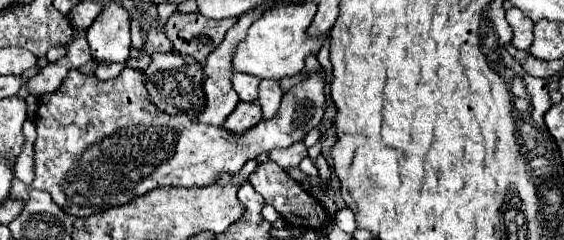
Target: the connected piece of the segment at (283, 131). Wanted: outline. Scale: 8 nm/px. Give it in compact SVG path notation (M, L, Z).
M126 67L118 77L108 81L98 81L94 75L82 75L80 71L70 71L62 85L54 93L40 97L34 125L38 131L34 143L36 177L32 189L48 191L58 207L74 217L90 217L98 211L124 205L138 195L146 195L158 187L206 187L212 185L222 173L238 173L246 161L256 159L260 153L272 151L276 147L290 147L302 141L304 135L314 129L324 115L324 71L310 73L302 83L284 93L282 105L272 119L260 121L246 133L232 133L224 127L196 123L186 115L166 115L152 107L146 89L144 73L140 69Z

